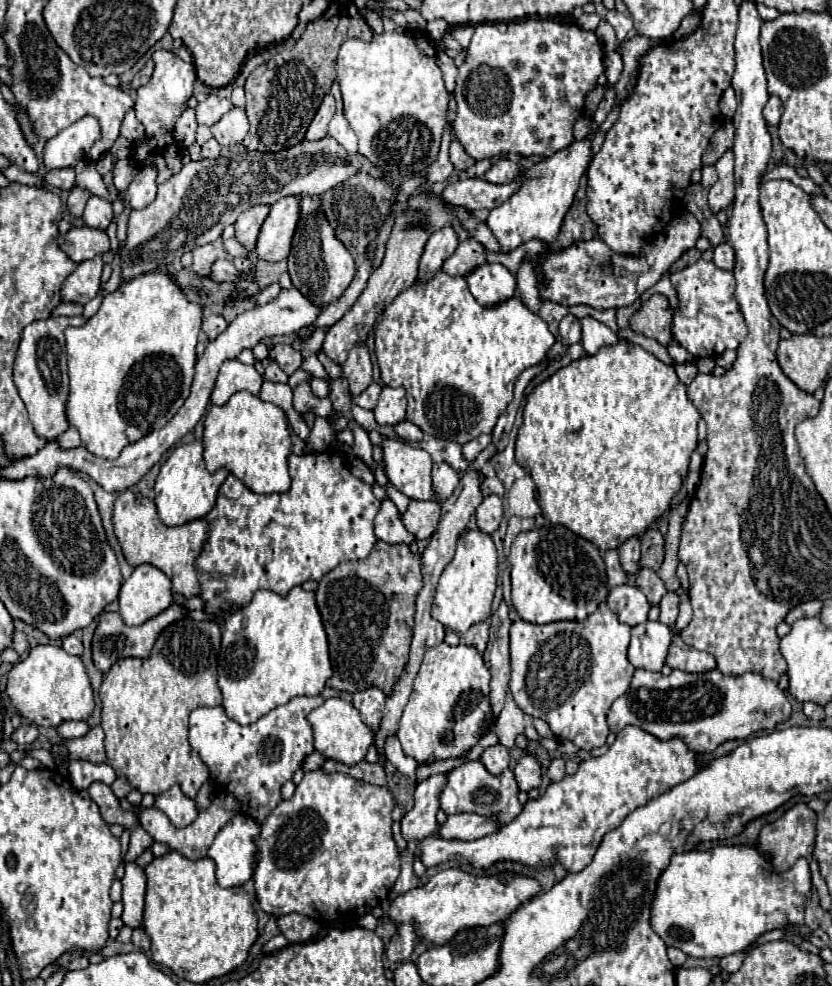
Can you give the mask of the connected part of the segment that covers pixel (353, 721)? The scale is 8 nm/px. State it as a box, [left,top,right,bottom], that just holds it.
[308,698,374,766]

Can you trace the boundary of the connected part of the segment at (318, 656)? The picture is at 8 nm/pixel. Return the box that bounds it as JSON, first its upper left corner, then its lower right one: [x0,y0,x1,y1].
[218,586,330,724]

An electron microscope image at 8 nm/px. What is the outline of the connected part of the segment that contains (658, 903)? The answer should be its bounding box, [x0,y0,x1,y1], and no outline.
[650,846,810,958]

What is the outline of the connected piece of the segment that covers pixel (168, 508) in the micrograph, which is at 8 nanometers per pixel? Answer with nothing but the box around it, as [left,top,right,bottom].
[154,440,230,526]

